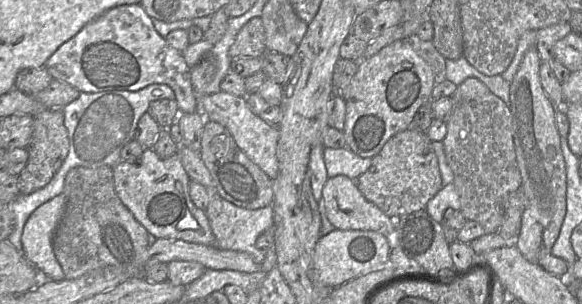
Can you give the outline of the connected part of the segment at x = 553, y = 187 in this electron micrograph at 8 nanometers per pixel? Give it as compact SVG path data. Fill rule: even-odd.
M536 47L524 54L510 82L509 109L517 165L521 174L520 192L525 197L517 249L531 263L550 254L566 213L566 170L556 125L557 107L546 95L539 76L541 59Z

